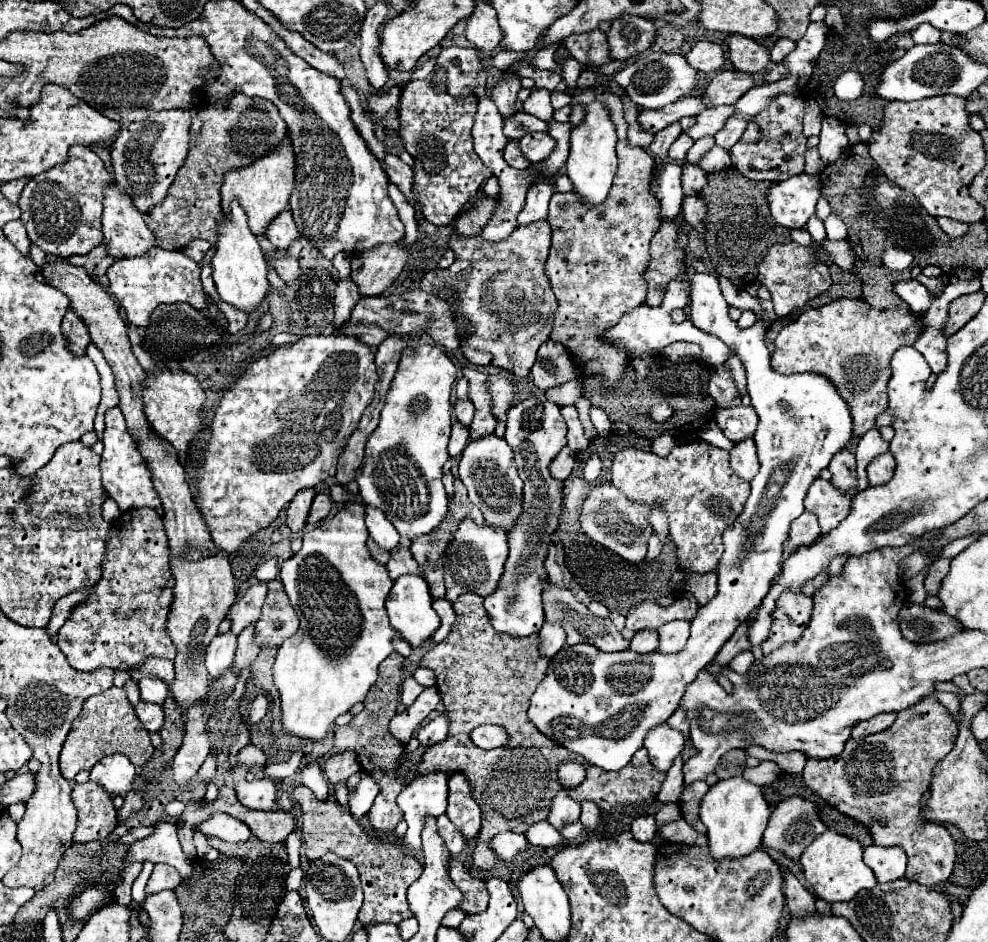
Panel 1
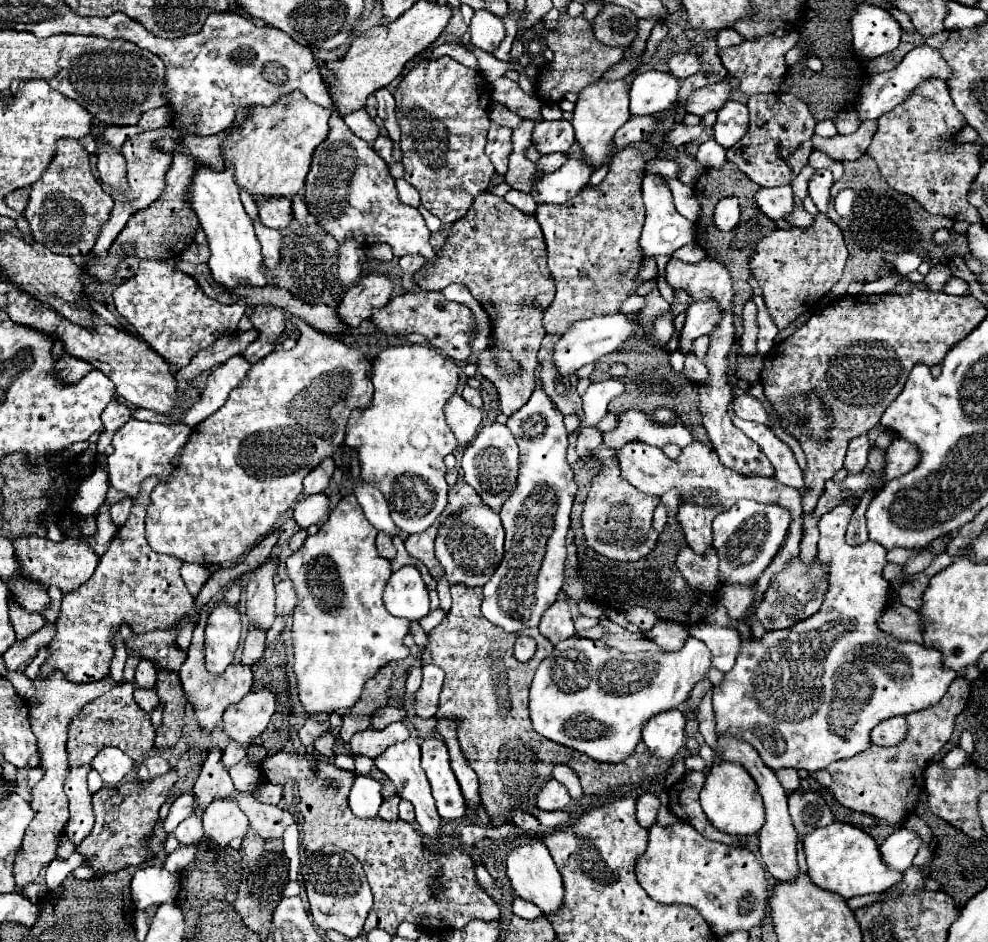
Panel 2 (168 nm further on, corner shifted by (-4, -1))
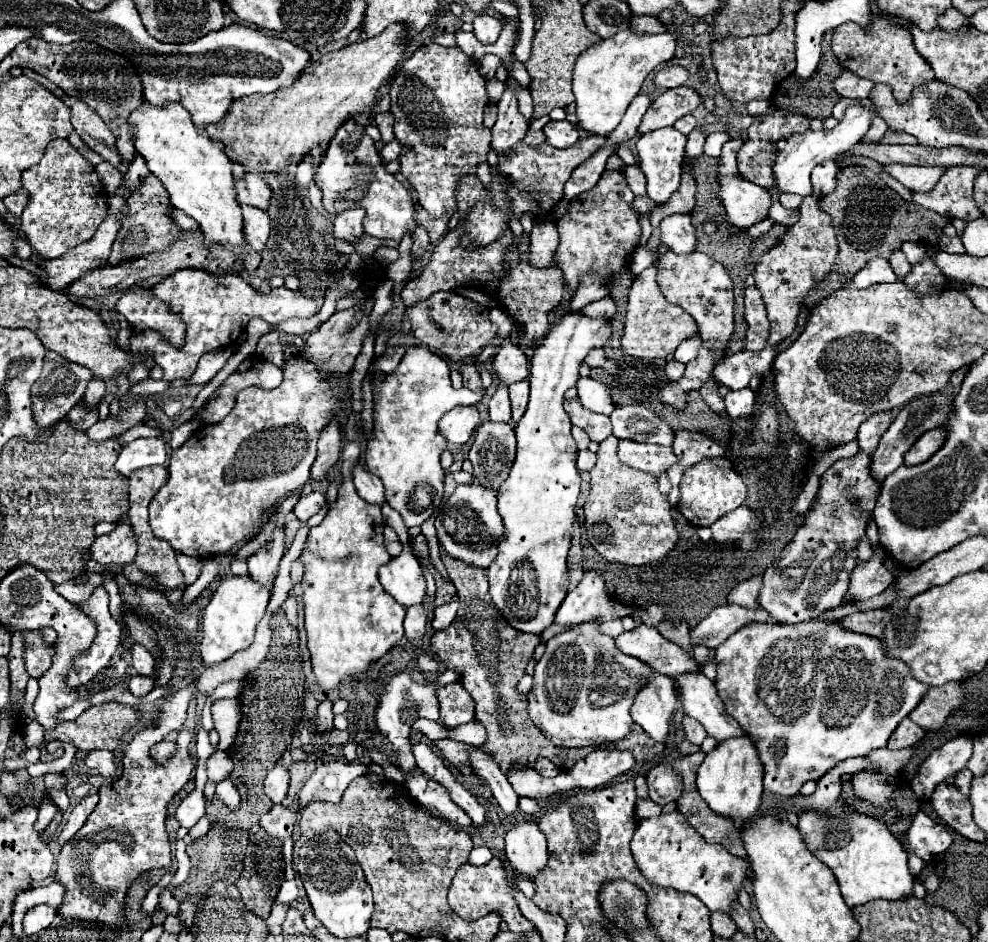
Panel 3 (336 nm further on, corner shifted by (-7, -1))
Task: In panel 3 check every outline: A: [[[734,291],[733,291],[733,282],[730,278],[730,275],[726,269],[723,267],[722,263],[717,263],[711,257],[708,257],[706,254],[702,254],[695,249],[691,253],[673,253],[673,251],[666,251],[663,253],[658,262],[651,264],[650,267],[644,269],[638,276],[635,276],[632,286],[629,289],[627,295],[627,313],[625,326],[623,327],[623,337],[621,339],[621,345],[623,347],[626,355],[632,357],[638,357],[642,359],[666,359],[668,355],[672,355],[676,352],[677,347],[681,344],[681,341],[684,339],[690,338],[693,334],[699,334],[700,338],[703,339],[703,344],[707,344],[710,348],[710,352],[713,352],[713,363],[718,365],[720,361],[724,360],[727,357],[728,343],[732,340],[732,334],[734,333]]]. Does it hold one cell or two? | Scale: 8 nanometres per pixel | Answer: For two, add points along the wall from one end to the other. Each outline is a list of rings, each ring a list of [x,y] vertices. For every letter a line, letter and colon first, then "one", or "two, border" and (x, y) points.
A: two, border (655, 264), (655, 281), (661, 293), (670, 302), (681, 306), (694, 319), (698, 332)

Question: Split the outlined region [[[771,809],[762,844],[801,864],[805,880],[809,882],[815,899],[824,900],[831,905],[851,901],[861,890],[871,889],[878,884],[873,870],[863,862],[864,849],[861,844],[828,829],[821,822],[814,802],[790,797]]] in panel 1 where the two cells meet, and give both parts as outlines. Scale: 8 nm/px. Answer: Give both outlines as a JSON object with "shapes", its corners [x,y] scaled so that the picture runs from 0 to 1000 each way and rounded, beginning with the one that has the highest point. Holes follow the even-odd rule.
{"shapes":[[[[809,846],[796,847],[784,857],[780,857],[780,865],[776,880],[771,890],[772,898],[785,902],[788,907],[809,916],[813,903],[827,887],[833,885],[838,879],[831,873],[824,851]]],[[[841,880],[827,887],[815,900],[809,914],[825,954],[834,955],[841,961],[845,958],[861,956],[871,945],[888,939],[884,924],[873,915],[873,904],[874,901],[867,892],[852,887]]]]}

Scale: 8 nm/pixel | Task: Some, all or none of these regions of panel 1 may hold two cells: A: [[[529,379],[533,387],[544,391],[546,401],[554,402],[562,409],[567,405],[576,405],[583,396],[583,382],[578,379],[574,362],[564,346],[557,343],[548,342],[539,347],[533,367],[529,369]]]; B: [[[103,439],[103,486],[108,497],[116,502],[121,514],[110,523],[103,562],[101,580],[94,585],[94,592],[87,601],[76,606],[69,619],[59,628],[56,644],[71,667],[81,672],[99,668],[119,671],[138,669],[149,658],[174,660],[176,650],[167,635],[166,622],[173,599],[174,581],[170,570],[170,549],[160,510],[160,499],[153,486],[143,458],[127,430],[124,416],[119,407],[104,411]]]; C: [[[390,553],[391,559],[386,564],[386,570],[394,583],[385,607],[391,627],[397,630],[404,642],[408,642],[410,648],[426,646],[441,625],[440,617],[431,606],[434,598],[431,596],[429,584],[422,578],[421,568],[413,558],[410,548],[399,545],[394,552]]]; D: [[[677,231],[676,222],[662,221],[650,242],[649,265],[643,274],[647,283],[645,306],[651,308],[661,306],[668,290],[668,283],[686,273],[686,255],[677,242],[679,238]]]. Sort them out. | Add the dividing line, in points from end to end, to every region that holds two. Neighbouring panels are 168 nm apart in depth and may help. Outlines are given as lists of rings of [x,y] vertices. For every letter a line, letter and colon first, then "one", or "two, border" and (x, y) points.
A: two, border (577, 379), (571, 379), (551, 386), (544, 391)
B: two, border (158, 510), (153, 507), (144, 506), (126, 509), (121, 513)
C: two, border (421, 575), (412, 572), (405, 573), (393, 580)
D: one

